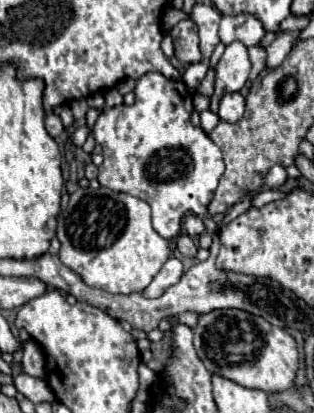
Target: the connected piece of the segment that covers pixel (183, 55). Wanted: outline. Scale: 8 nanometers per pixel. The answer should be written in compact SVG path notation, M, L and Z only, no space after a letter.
M192 19L180 21L172 27L170 31L172 39L174 39L174 51L180 63L190 65L190 63L198 63L202 59L200 49L198 49L198 27Z

